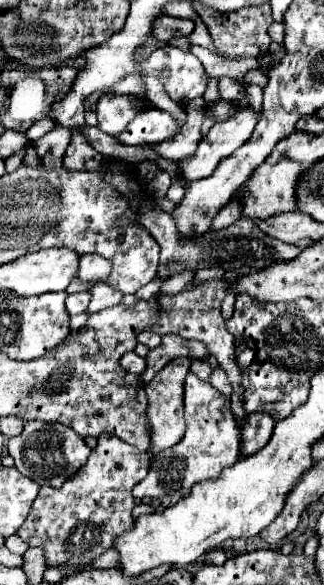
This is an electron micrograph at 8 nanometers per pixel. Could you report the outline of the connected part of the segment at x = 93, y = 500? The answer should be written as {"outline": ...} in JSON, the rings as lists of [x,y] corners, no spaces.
{"outline":[[[110,433],[100,435],[98,447],[90,453],[90,459],[86,461],[86,465],[80,467],[80,471],[76,471],[60,489],[40,487],[40,493],[30,509],[30,515],[24,521],[24,525],[18,529],[18,535],[30,547],[42,547],[46,553],[46,561],[52,567],[80,569],[84,565],[90,565],[94,557],[102,555],[104,551],[108,551],[112,547],[114,537],[118,537],[124,531],[130,531],[134,527],[132,487],[146,477],[148,467],[150,467],[148,453],[140,453],[136,447],[122,443],[122,439],[118,439],[116,435],[110,435]]]}

